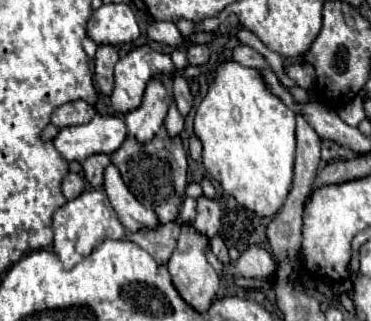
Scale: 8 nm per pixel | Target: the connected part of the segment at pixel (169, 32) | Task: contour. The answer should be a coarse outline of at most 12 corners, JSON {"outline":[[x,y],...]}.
{"outline":[[171,21],[147,23],[147,37],[177,47],[183,41]]}

